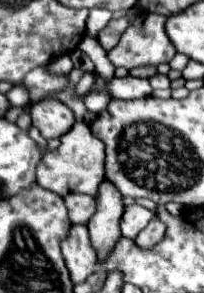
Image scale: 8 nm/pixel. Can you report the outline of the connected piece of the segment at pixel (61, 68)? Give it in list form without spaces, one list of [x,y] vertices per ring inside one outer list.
[[[68,55],[56,57],[56,61],[50,63],[50,69],[52,69],[54,73],[70,73],[72,67],[74,67],[74,65],[72,65],[72,59],[70,59]]]

